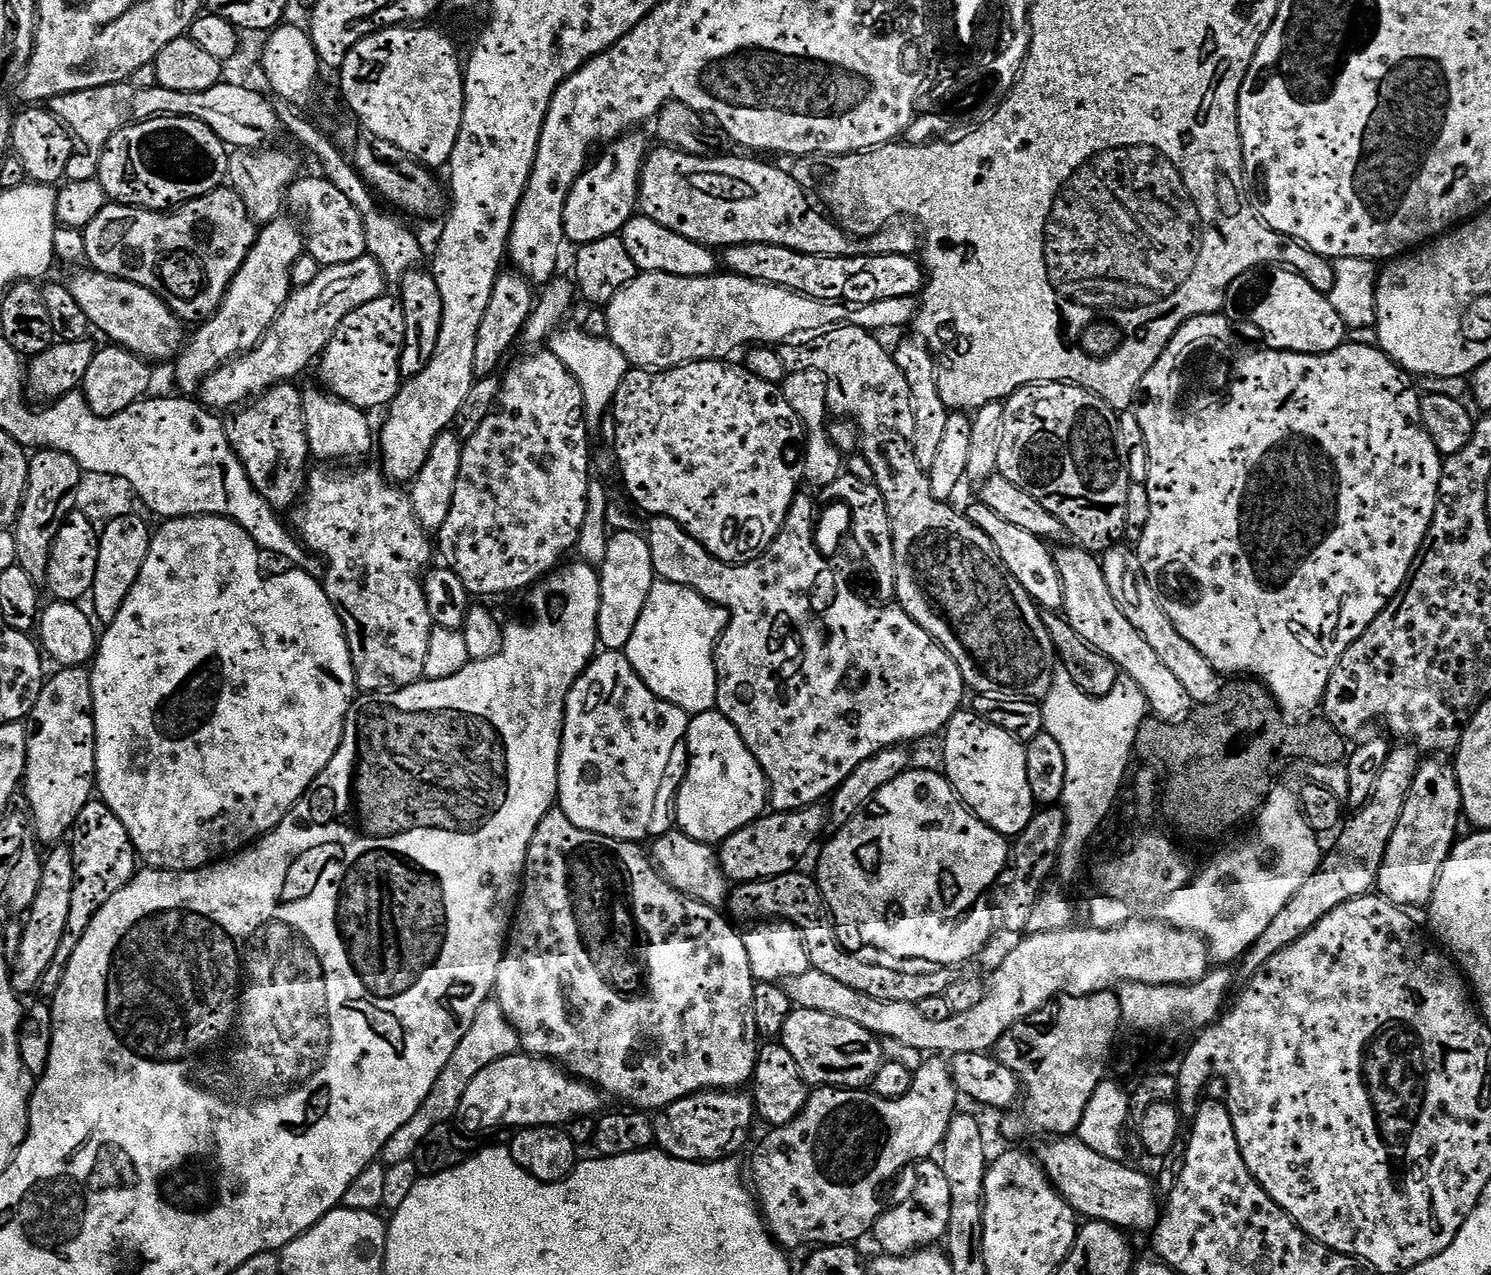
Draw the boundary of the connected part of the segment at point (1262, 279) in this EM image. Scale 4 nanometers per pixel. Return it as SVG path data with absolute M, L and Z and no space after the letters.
M1276 266L1271 269L1269 276L1260 276L1256 284L1260 289L1256 292L1256 301L1248 312L1248 320L1260 331L1263 347L1271 348L1278 352L1301 352L1317 356L1323 352L1334 350L1340 344L1345 343L1346 325L1344 317L1337 310L1335 303L1323 296L1321 289L1311 279L1299 276L1298 271L1291 267Z

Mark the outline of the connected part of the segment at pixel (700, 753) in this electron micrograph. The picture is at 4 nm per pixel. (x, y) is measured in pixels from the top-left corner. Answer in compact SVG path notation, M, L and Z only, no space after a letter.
M718 710L697 712L689 719L687 744L688 769L676 792L674 824L676 820L675 827L691 840L712 846L761 815L756 783L761 783L762 773L744 739Z

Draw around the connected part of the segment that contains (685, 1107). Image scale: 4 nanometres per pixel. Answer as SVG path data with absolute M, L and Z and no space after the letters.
M705 1090L695 1092L693 1096L684 1096L666 1105L654 1120L654 1140L663 1151L680 1160L699 1160L711 1162L721 1159L724 1151L736 1140L736 1135L754 1120L753 1101L747 1095L739 1096L736 1090Z

